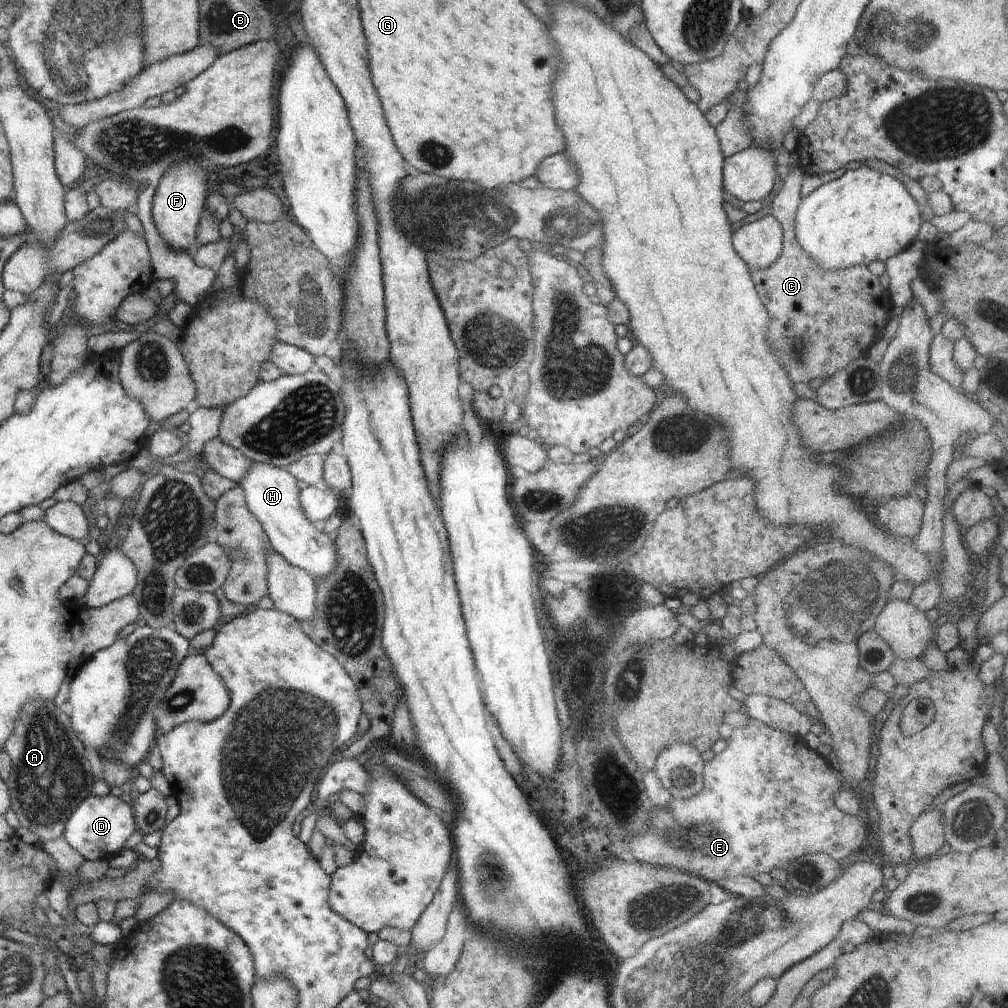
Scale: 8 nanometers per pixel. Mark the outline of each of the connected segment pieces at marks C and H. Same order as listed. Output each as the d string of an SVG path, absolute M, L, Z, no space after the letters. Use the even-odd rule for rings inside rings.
M795 155L789 165L792 165L792 169L786 174L782 187L772 198L769 210L770 215L778 220L783 230L781 255L770 268L749 273L756 292L769 314L767 341L771 349L777 359L783 362L793 383L809 383L814 378L828 378L843 369L850 361L867 354L876 336L881 338L885 333L883 329L889 319L891 302L886 287L868 270L868 267L856 265L843 271L831 271L816 263L800 246L795 235L794 217L796 209L800 206L800 187L804 182L804 173Z
M253 462L238 484L242 487L247 507L262 525L269 544L291 565L300 567L314 580L321 579L333 571L337 563L335 545L325 532L314 528L306 518L300 502L300 490L296 479L283 467L270 463Z

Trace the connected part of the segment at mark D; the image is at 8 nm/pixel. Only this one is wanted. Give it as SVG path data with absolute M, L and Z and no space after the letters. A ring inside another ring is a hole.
M110 794L103 797L89 795L69 816L62 835L83 860L104 860L112 854L120 854L120 850L124 848L124 842L130 838L130 834L136 828L134 817L135 814L132 814L130 806L124 804L120 797Z

